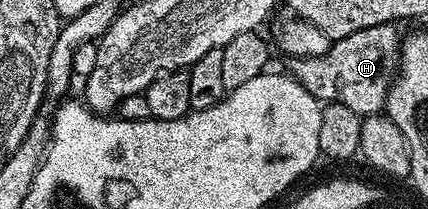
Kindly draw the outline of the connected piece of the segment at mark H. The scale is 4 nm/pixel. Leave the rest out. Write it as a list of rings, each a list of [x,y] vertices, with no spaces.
[[[382,24],[369,26],[369,30],[357,30],[357,34],[349,34],[349,38],[334,41],[325,54],[304,60],[292,59],[290,75],[320,102],[344,104],[360,118],[382,113],[387,90],[399,67],[401,32],[397,29],[395,24]]]

